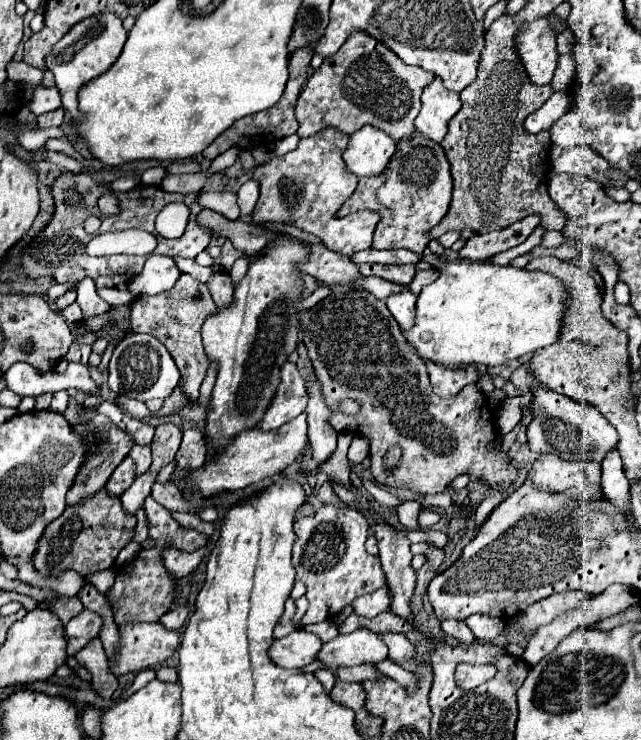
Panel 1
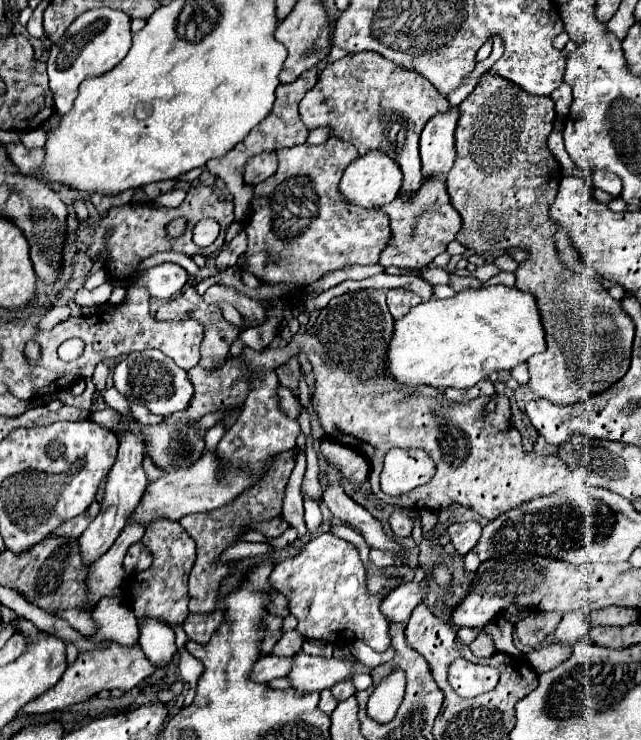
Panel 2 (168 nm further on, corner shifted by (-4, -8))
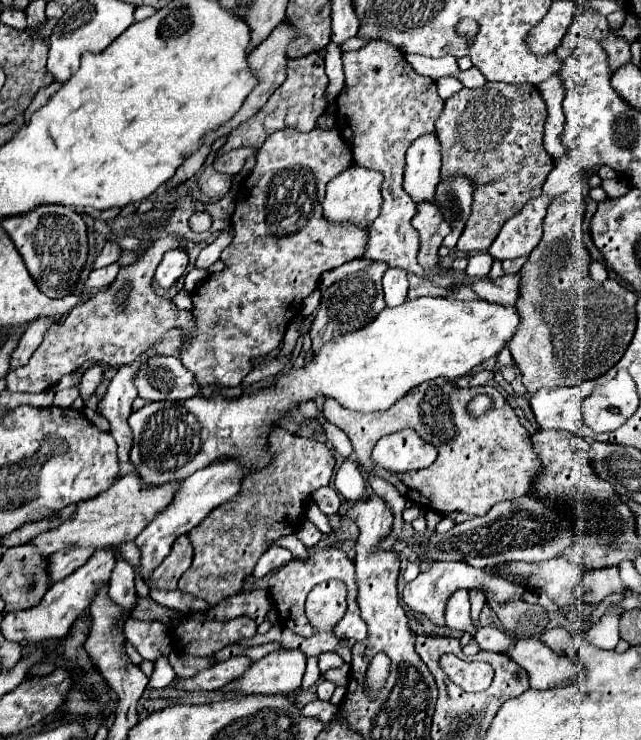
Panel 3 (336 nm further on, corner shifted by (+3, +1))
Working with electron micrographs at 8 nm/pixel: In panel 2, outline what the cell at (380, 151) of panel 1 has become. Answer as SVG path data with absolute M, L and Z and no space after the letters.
M370 150L346 166L342 182L340 182L340 192L352 204L358 204L364 208L378 208L378 206L394 200L400 192L400 186L402 186L402 170L398 168L396 160L392 160L384 152Z

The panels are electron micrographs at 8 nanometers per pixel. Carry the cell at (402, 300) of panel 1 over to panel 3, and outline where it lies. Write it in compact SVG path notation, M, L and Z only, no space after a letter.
M391 267L383 275L383 291L389 307L397 307L407 297L407 271Z

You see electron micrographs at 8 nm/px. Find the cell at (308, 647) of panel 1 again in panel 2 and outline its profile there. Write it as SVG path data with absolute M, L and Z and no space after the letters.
M274 654L260 656L260 660L254 664L252 680L254 682L270 682L270 680L288 676L292 670L292 664L294 664L292 656L274 656Z

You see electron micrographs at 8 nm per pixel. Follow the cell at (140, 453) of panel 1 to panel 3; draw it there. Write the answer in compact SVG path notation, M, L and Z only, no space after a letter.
M183 535L175 541L175 547L171 549L171 555L153 571L151 581L147 581L149 587L155 589L177 589L179 577L189 569L193 559L193 547L189 543L189 537Z

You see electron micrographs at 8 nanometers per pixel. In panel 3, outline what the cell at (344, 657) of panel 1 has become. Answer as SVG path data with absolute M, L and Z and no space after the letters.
M283 649L253 663L239 679L227 683L223 693L289 693L301 687L305 655L299 649Z

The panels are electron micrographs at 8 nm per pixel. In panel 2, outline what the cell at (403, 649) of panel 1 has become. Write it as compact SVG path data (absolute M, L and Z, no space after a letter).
M320 534L294 556L282 560L270 578L278 584L278 592L286 594L290 612L298 618L296 630L304 638L324 638L328 642L362 640L376 652L384 652L390 646L390 624L378 610L382 592L368 592L366 570L354 544L334 534Z

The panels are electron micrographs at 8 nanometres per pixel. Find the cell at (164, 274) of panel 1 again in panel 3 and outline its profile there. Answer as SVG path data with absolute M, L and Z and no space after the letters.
M173 249L167 251L167 255L163 255L163 261L159 263L157 271L155 271L155 279L163 289L169 289L185 271L189 263L189 257L183 249Z

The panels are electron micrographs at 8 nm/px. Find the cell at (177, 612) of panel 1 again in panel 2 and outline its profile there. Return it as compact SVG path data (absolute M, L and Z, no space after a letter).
M144 620L140 628L140 644L146 656L154 660L158 666L166 666L176 652L176 634L168 624L158 620Z

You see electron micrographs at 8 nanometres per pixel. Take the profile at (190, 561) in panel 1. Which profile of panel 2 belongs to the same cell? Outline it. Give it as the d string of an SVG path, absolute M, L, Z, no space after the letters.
M234 542L230 544L220 560L222 562L228 562L228 560L236 560L236 558L244 558L244 556L258 556L258 554L266 554L266 552L272 552L268 544L252 544L252 542Z

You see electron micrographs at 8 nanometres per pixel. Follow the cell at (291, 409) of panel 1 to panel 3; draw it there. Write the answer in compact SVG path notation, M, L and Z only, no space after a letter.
M217 461L213 465L209 465L207 469L201 469L197 473L193 473L189 479L185 479L177 493L175 499L161 511L157 513L157 517L133 539L133 543L137 545L139 553L141 553L141 563L139 563L139 577L143 581L147 581L151 577L151 571L155 571L159 567L159 563L163 563L163 559L169 555L171 545L177 537L187 535L191 529L195 529L215 507L219 507L221 503L229 501L231 497L235 497L239 493L241 487L241 475L243 469L231 461Z

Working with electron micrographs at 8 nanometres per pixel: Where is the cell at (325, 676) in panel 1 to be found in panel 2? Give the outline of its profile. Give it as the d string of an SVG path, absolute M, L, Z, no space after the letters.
M328 688L320 692L320 704L318 704L318 708L320 708L324 714L332 714L332 710L336 708L336 704L338 704L338 702L334 700L334 696L330 694Z

